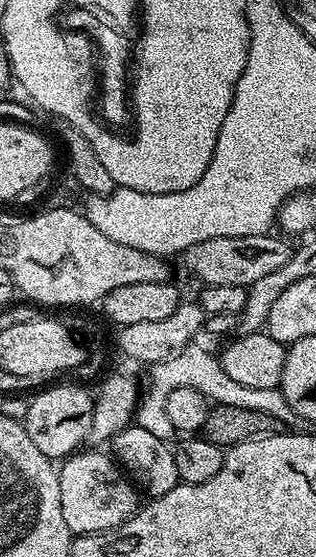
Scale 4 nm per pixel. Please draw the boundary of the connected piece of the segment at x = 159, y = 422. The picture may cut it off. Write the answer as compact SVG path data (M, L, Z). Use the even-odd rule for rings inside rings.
M197 346L184 347L178 355L173 355L167 361L152 364L150 371L153 372L149 375L149 388L146 391L144 388L137 405L136 426L147 429L147 433L153 434L154 437L168 440L174 434L174 430L171 421L167 421L167 393L171 393L171 389L180 387L199 389L199 393L206 395L214 404L233 405L270 414L284 425L298 422L298 415L291 409L291 405L287 405L280 387L250 389L248 385L239 385L239 381L231 381L231 377L223 373L221 360L214 352L212 355L211 352L204 351L203 348Z

